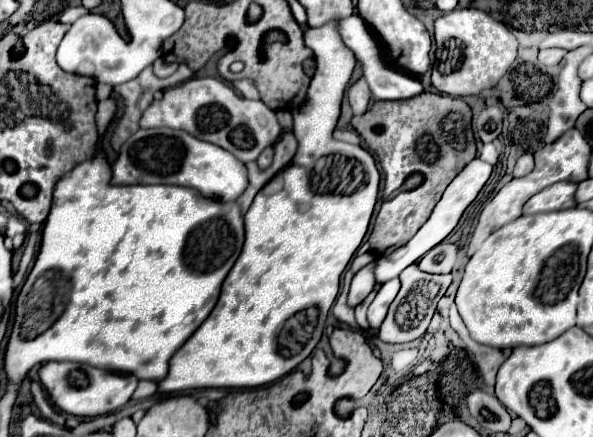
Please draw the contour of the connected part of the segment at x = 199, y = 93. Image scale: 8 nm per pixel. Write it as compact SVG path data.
M190 78L178 86L164 90L160 100L154 100L140 118L140 128L174 128L184 130L200 140L216 144L238 160L252 162L264 148L274 146L282 134L276 112L262 100L248 100L236 94L236 90L216 78Z

